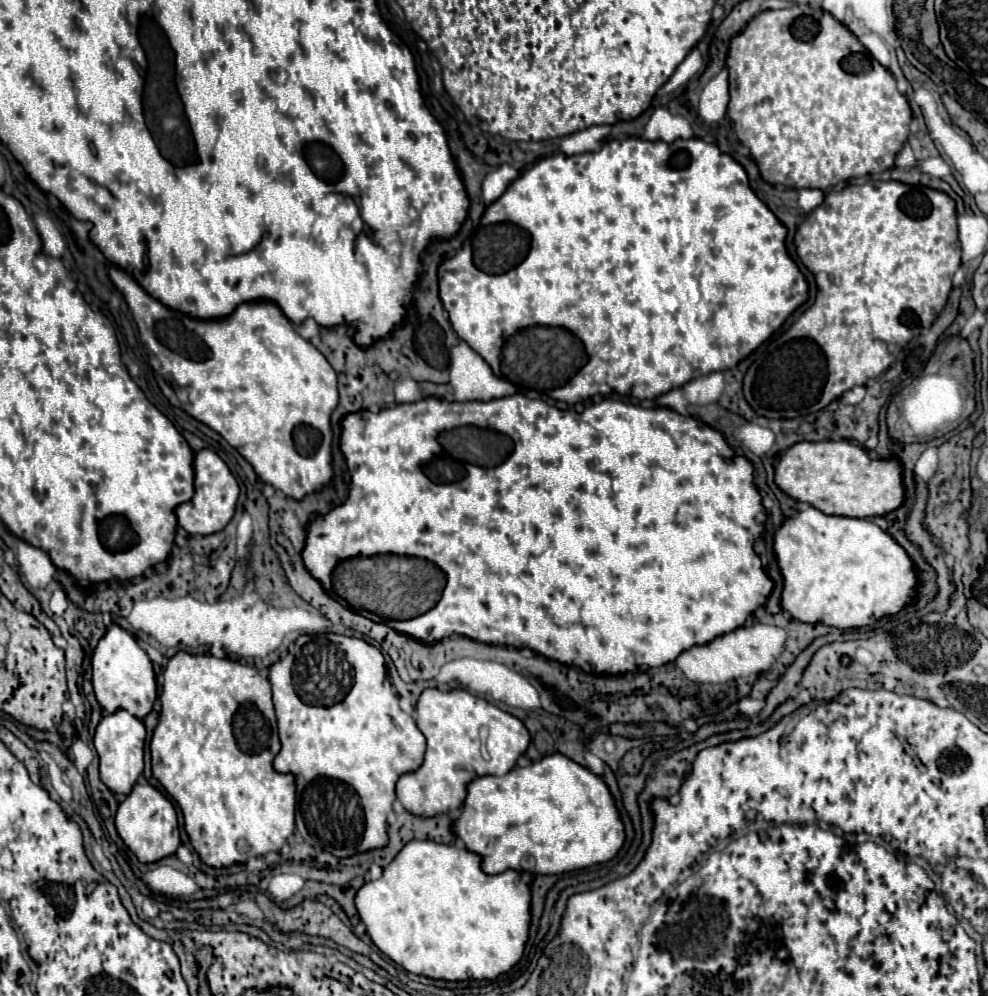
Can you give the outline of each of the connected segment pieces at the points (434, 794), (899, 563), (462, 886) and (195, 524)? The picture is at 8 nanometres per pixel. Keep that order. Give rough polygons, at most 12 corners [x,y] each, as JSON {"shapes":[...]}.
{"shapes":[[[423,690],[425,762],[397,780],[411,814],[457,810],[509,772],[523,722],[467,690]],[[813,506],[783,520],[781,608],[861,628],[917,574],[879,526]],[[407,842],[355,908],[407,972],[485,980],[527,942],[529,884]],[[211,450],[193,460],[195,496],[175,508],[189,534],[213,534],[235,512],[239,486]]]}

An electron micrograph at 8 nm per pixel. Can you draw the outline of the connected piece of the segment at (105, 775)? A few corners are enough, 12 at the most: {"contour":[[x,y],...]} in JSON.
{"contour":[[127,710],[95,730],[101,780],[129,794],[143,772],[145,726]]}

